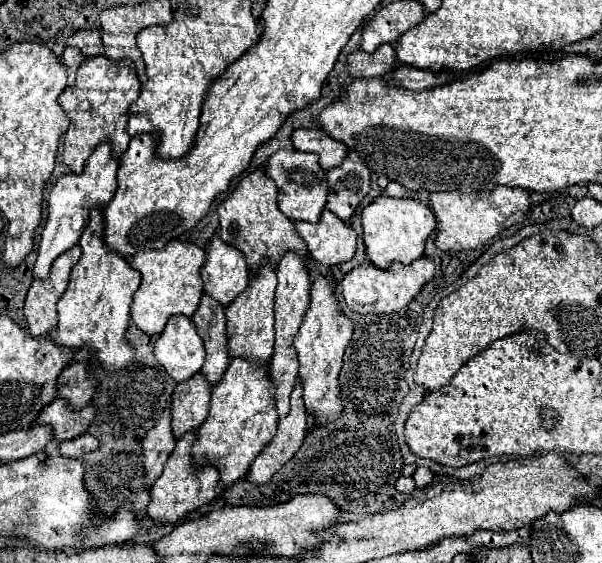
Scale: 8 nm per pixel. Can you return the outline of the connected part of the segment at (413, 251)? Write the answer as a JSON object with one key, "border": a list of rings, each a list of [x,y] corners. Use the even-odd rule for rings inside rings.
{"border":[[[377,196],[363,210],[361,220],[363,220],[363,240],[367,256],[379,268],[387,268],[389,262],[393,260],[411,264],[417,258],[421,258],[425,242],[437,226],[437,220],[429,206],[423,206],[419,200],[413,198],[389,198],[389,196]]]}

